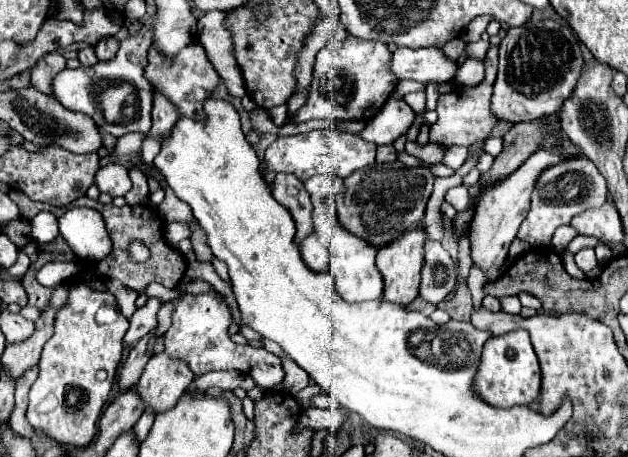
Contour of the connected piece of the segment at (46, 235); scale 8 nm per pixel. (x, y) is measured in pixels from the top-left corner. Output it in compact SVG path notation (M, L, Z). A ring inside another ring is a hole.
M41 211L35 217L31 217L29 225L31 225L33 239L37 239L41 243L49 243L59 235L57 217L53 213L49 213L49 211Z

